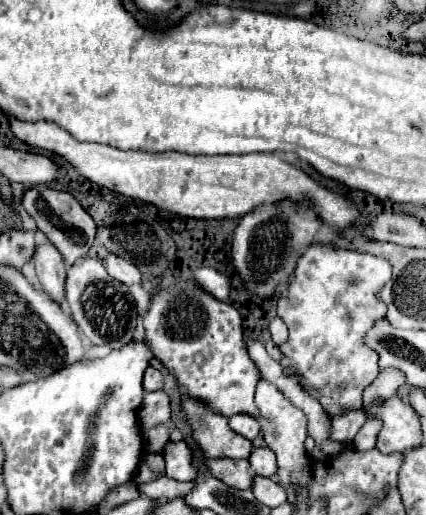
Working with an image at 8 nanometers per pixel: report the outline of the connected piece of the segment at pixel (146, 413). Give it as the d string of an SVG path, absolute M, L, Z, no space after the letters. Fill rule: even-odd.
M163 390L147 392L143 396L143 404L141 404L139 412L137 412L137 420L139 420L143 430L155 428L157 424L167 424L169 416L171 416L169 396Z

